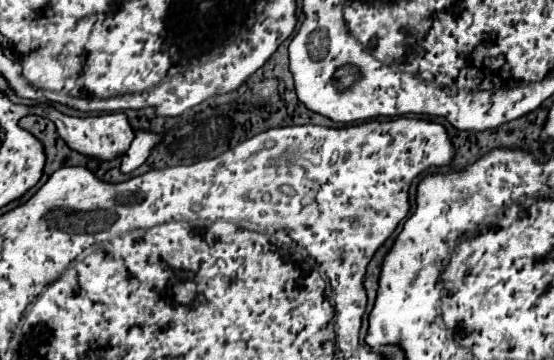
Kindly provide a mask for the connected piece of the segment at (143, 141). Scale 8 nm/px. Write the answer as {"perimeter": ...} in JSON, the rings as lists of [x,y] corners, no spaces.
{"perimeter":[[[136,132],[136,138],[132,140],[130,148],[124,152],[122,156],[122,164],[120,164],[120,172],[122,174],[130,174],[134,172],[138,166],[142,166],[152,150],[152,146],[156,146],[160,142],[160,136],[156,134],[148,134],[148,132]]]}

